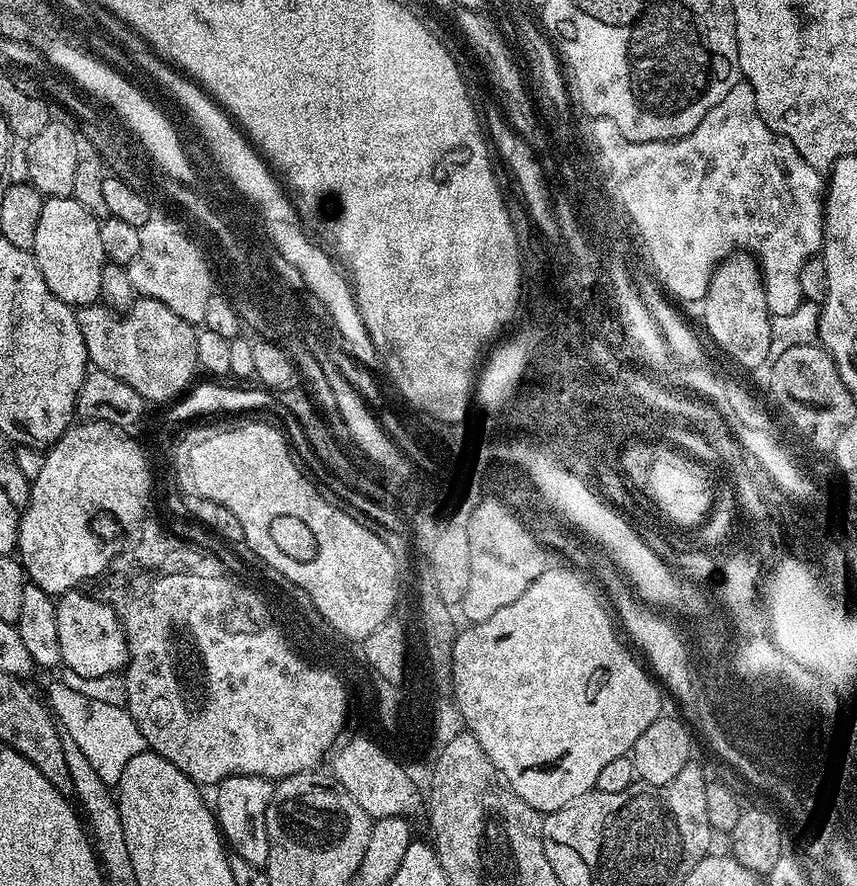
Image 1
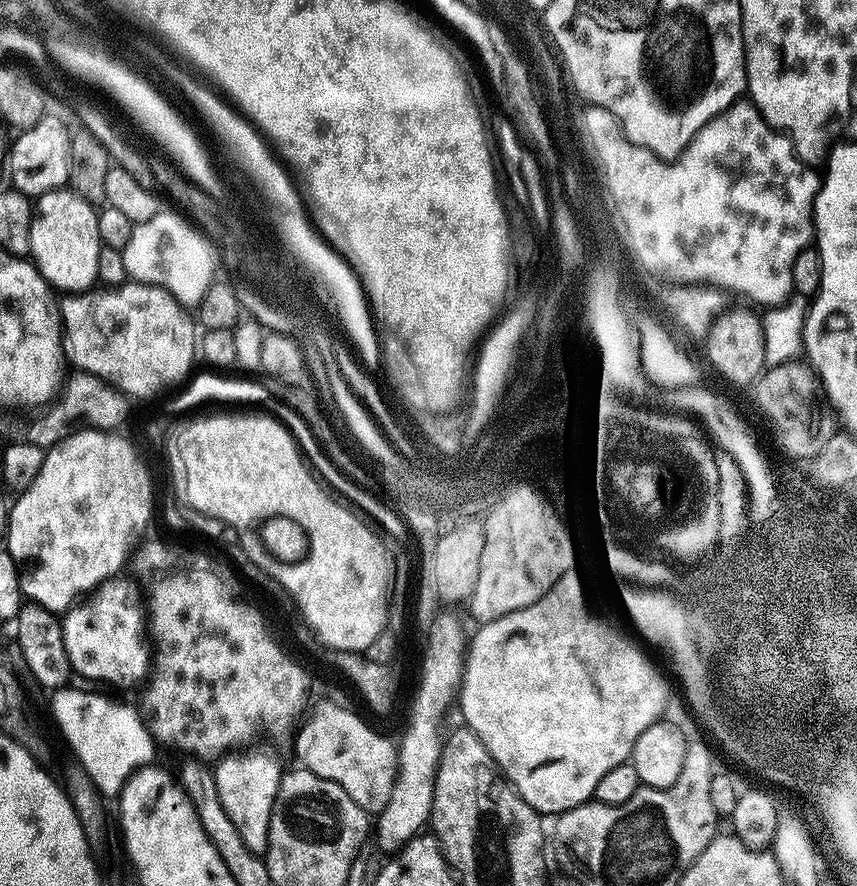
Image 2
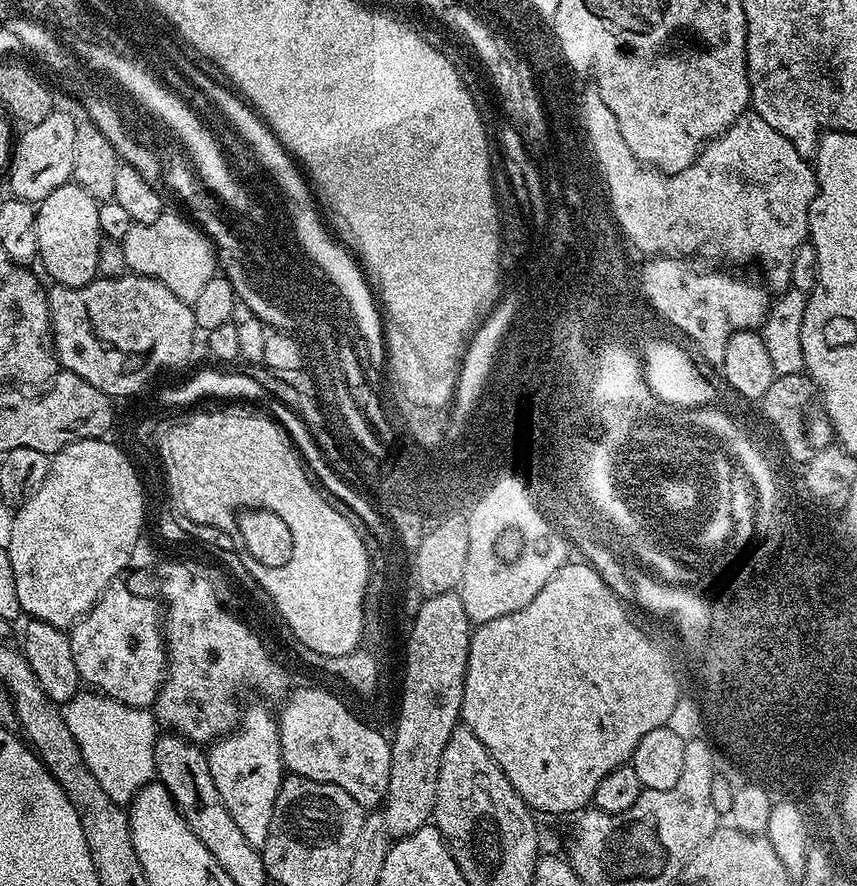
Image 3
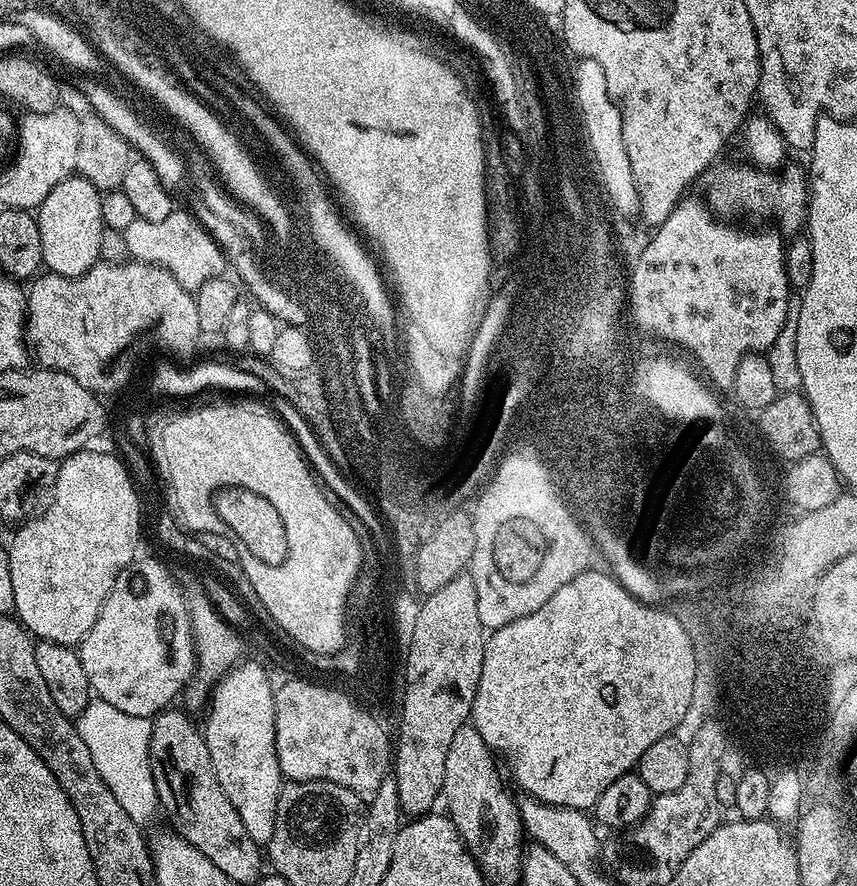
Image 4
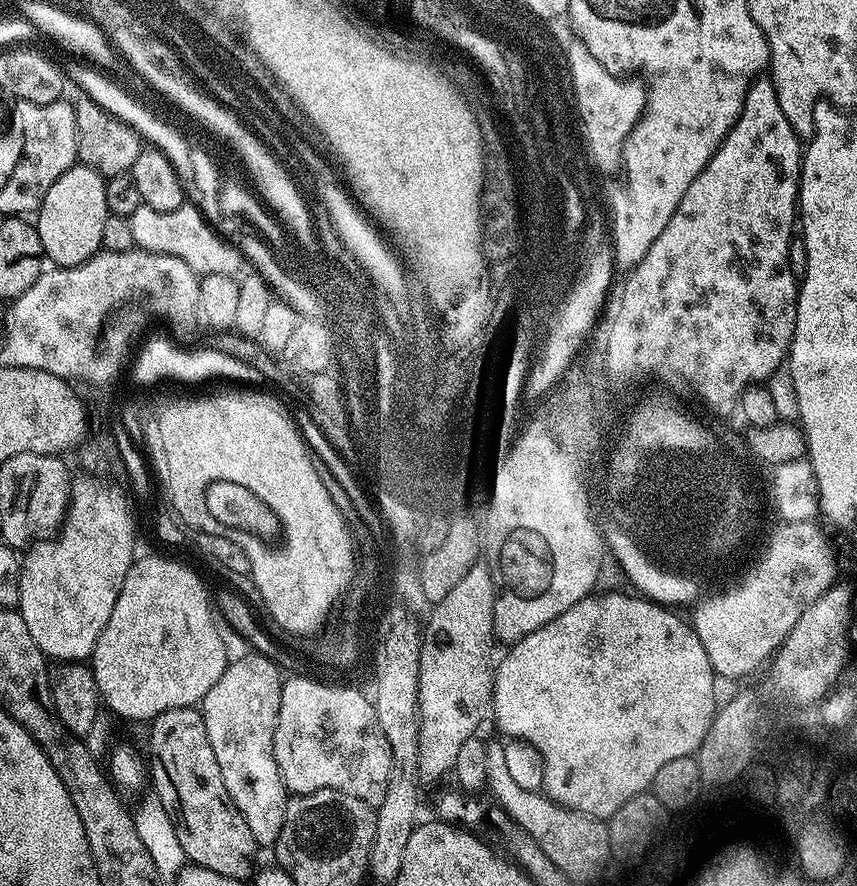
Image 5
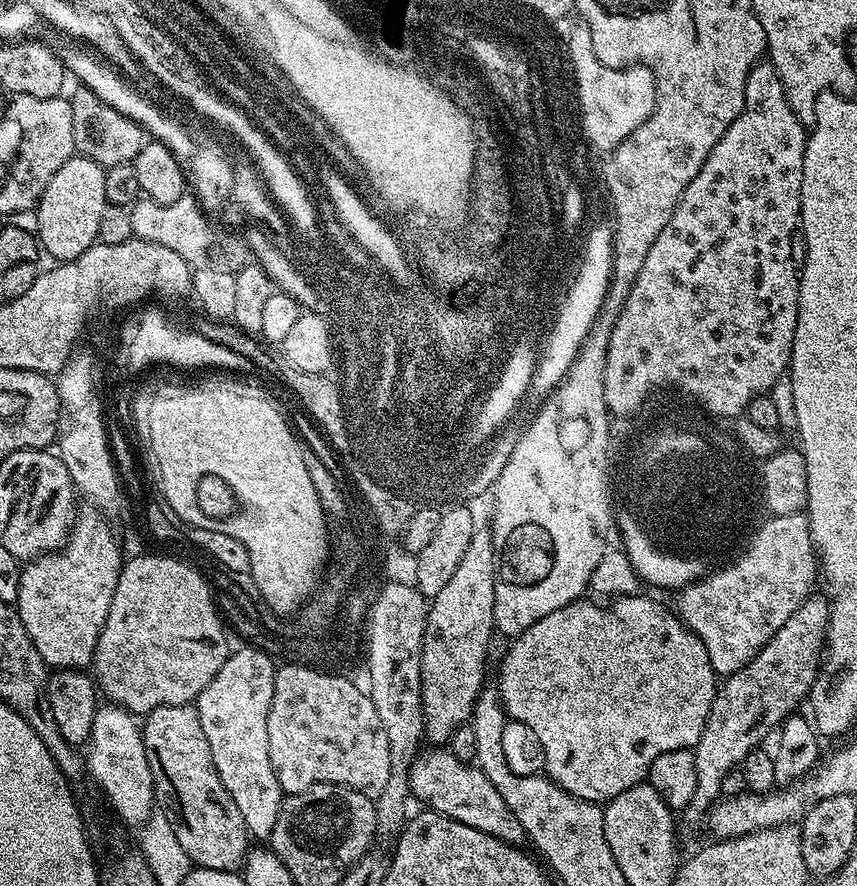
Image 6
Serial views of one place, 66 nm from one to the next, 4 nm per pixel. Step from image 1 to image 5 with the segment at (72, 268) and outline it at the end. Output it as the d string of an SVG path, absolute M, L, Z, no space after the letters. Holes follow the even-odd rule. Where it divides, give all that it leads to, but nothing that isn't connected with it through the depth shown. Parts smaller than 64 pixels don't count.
M77 163L50 190L39 212L35 213L34 223L38 238L44 247L44 256L52 259L53 265L73 268L85 264L92 256L101 251L102 226L110 215L106 206L105 177L97 174L93 168Z

